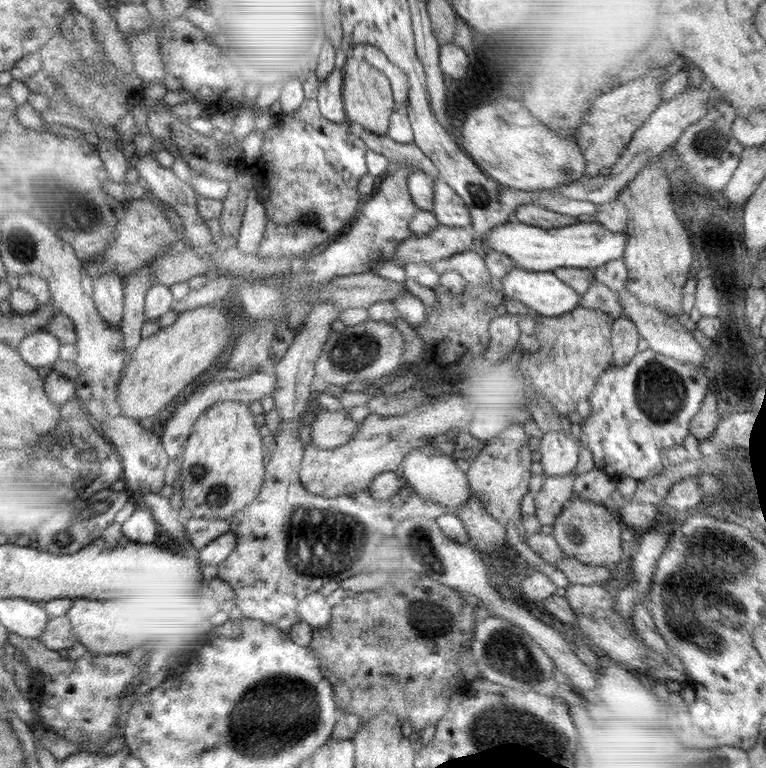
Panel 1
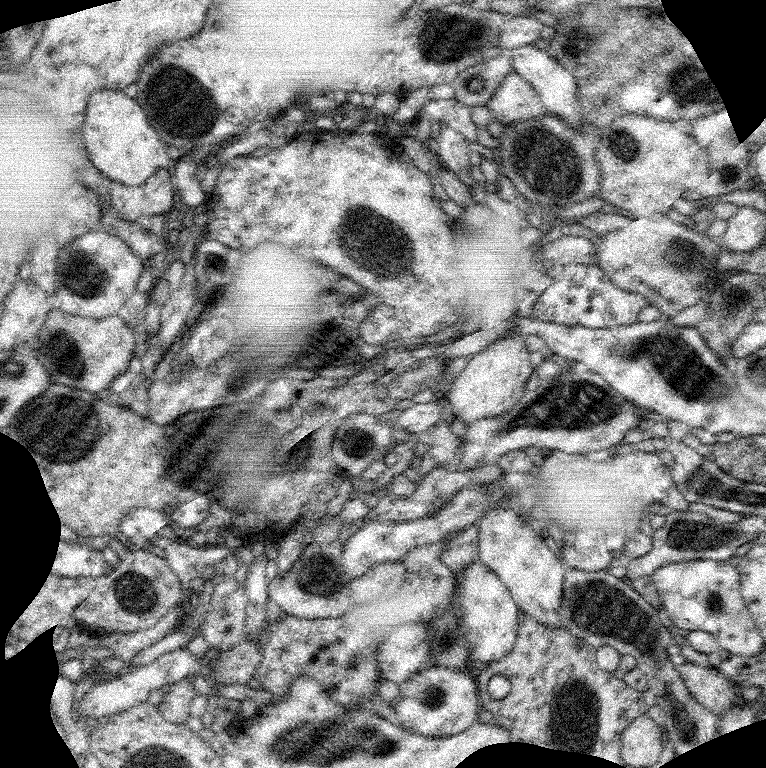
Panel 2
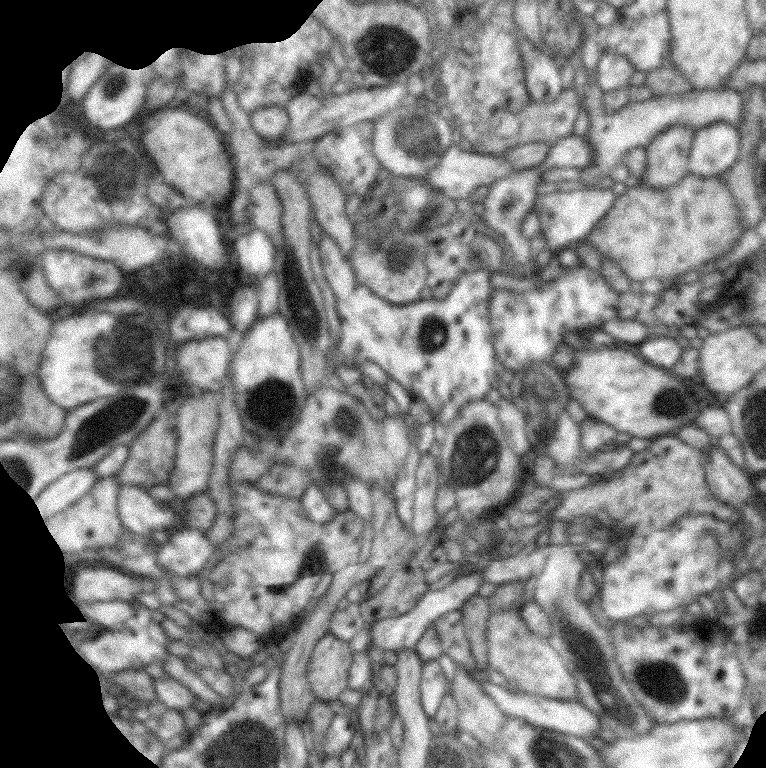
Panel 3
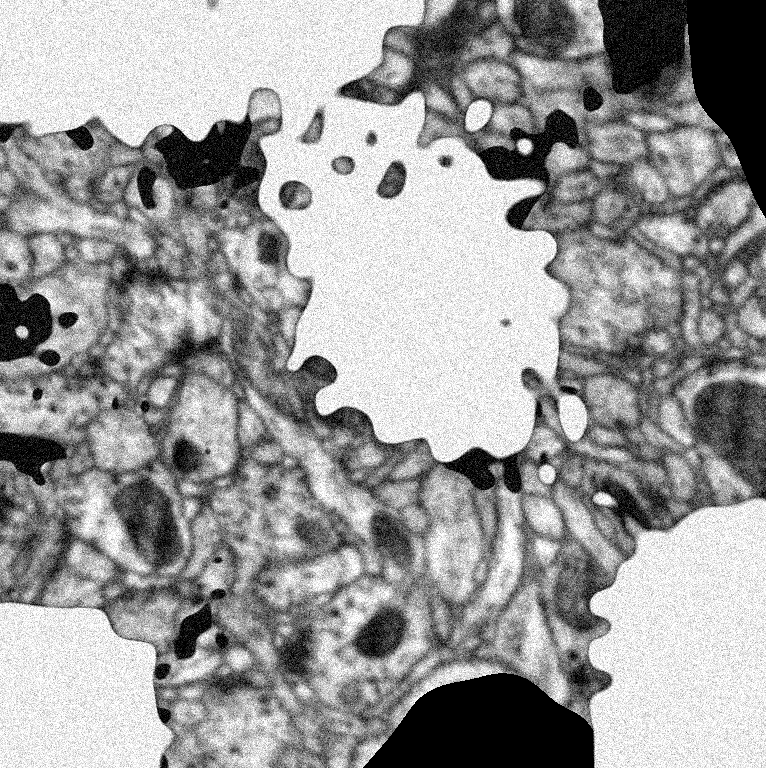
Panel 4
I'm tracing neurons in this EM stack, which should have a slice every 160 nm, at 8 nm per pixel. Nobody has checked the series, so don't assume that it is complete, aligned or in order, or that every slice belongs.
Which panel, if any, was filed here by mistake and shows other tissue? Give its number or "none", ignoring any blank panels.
2

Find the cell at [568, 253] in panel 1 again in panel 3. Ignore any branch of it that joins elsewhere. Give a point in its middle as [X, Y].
[267, 380]

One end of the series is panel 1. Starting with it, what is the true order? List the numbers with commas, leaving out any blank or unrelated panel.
1, 3, 4

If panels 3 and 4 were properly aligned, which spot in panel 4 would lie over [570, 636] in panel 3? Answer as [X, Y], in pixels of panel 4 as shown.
[404, 567]

